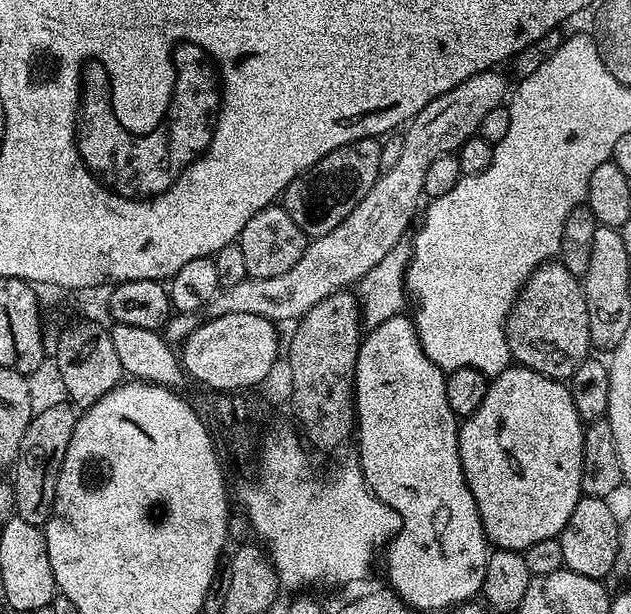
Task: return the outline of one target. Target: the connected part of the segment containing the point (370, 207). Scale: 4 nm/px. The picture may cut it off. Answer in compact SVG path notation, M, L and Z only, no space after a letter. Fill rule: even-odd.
M492 69L477 73L469 77L469 81L461 81L461 85L449 89L449 93L429 101L429 105L425 105L425 109L421 109L406 124L397 165L380 174L375 187L367 191L353 213L349 213L349 217L345 217L337 229L319 239L311 239L305 253L301 253L301 261L297 261L289 273L264 279L249 277L238 285L220 289L213 301L207 303L206 314L214 317L229 313L253 313L272 321L298 321L304 313L313 309L313 305L325 301L325 297L348 290L362 281L365 273L369 273L369 269L373 269L373 265L377 265L377 261L381 261L389 249L404 242L406 235L403 234L415 210L416 215L420 210L419 199L424 198L423 182L429 165L433 165L437 157L458 152L460 145L478 132L481 121L485 121L485 113L493 113L493 109L504 106L509 87L507 91L507 79L501 72Z

